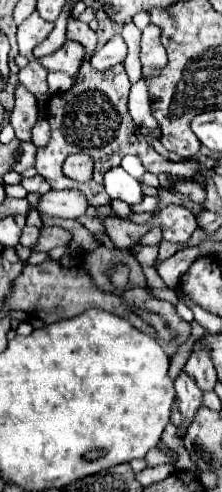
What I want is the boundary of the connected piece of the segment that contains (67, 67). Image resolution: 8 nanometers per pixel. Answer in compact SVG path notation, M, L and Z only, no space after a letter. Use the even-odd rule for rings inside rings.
M67 39L59 51L55 51L53 55L47 55L47 57L39 57L37 61L47 71L63 71L63 73L75 77L83 63L83 57L85 57L85 47L81 47L81 43L77 43L77 41Z

